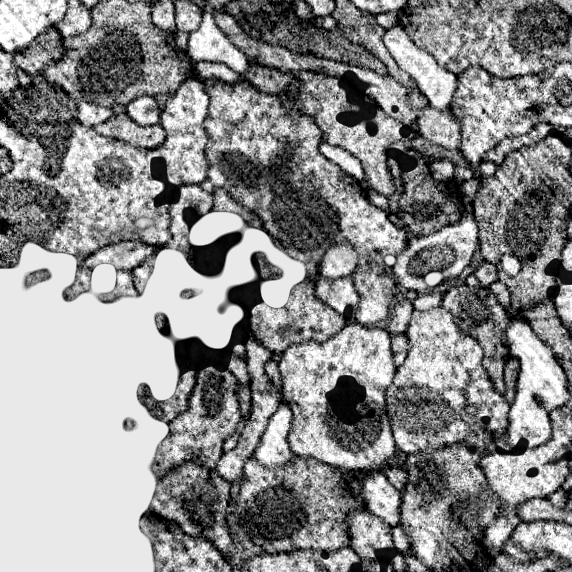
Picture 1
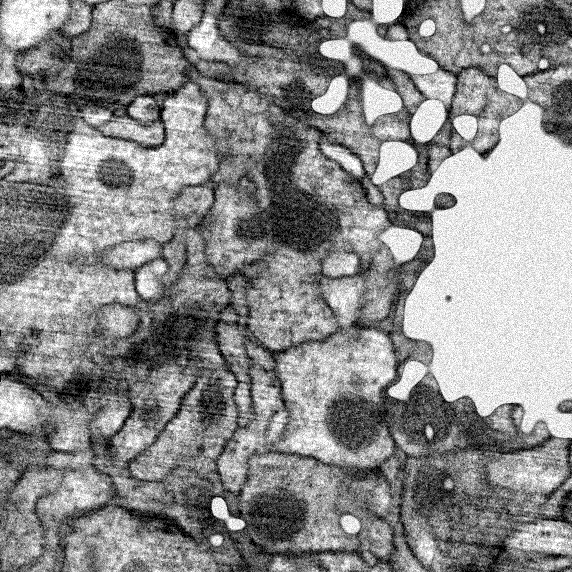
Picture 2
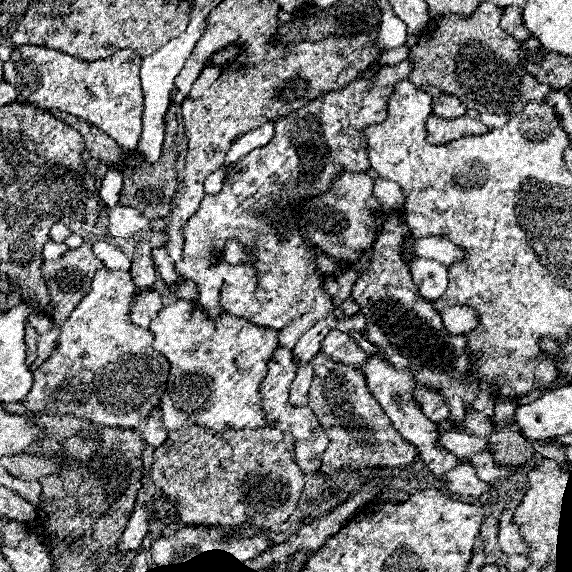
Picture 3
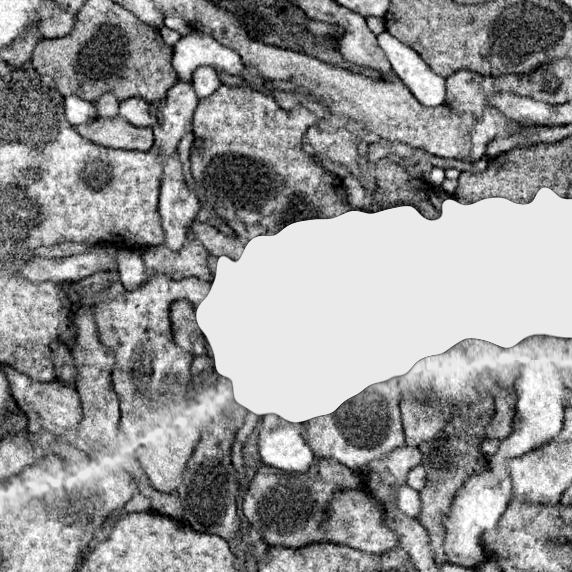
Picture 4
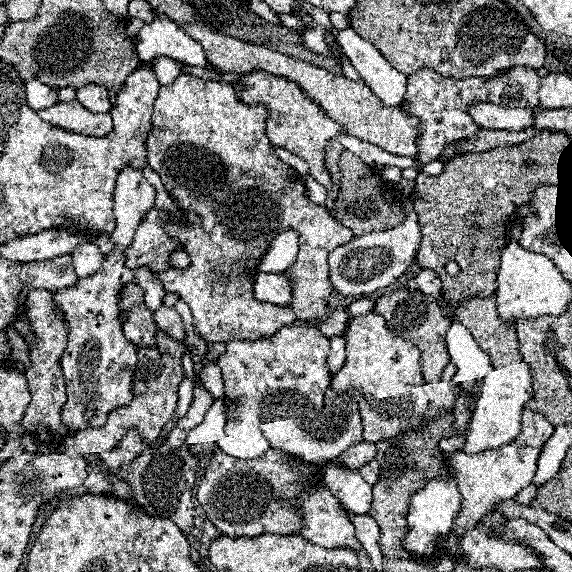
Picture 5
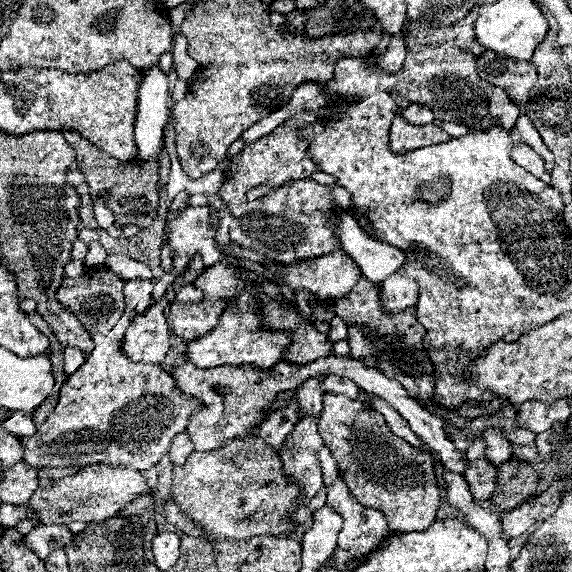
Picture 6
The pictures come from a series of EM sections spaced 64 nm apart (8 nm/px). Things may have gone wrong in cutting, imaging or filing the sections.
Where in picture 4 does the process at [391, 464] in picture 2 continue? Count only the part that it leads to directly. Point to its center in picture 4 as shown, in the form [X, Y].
[417, 480]

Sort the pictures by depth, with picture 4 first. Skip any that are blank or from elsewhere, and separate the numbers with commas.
4, 5, 1, 2, 3, 6

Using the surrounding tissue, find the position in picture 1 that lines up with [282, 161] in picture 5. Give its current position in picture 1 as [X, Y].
[335, 165]

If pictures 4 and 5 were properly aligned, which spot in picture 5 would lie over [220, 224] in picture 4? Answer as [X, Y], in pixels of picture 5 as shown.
[174, 213]

